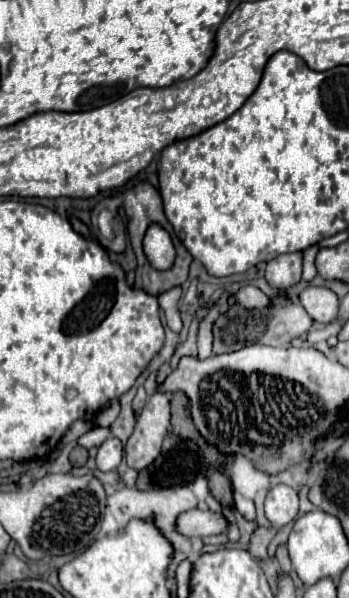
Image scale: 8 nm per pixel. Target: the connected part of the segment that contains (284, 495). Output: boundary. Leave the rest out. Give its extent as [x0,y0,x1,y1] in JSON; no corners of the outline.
[264,485,298,527]

